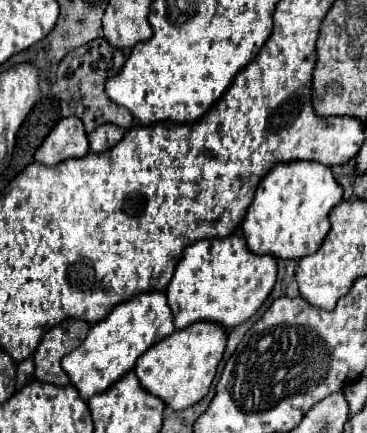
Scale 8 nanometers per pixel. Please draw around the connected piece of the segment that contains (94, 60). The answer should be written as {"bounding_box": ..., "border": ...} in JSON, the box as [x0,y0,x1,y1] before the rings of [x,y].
{"bounding_box":[49,38,133,132],"border":[[[95,38],[95,40],[87,42],[85,46],[71,50],[59,62],[55,82],[51,84],[51,90],[49,90],[49,96],[59,102],[61,116],[81,118],[87,132],[93,132],[101,124],[115,124],[121,128],[131,128],[131,124],[133,124],[131,112],[127,112],[127,108],[111,102],[103,92],[103,78],[115,76],[115,72],[119,72],[119,68],[123,66],[123,62],[125,62],[123,50],[113,48],[105,38]]]}

